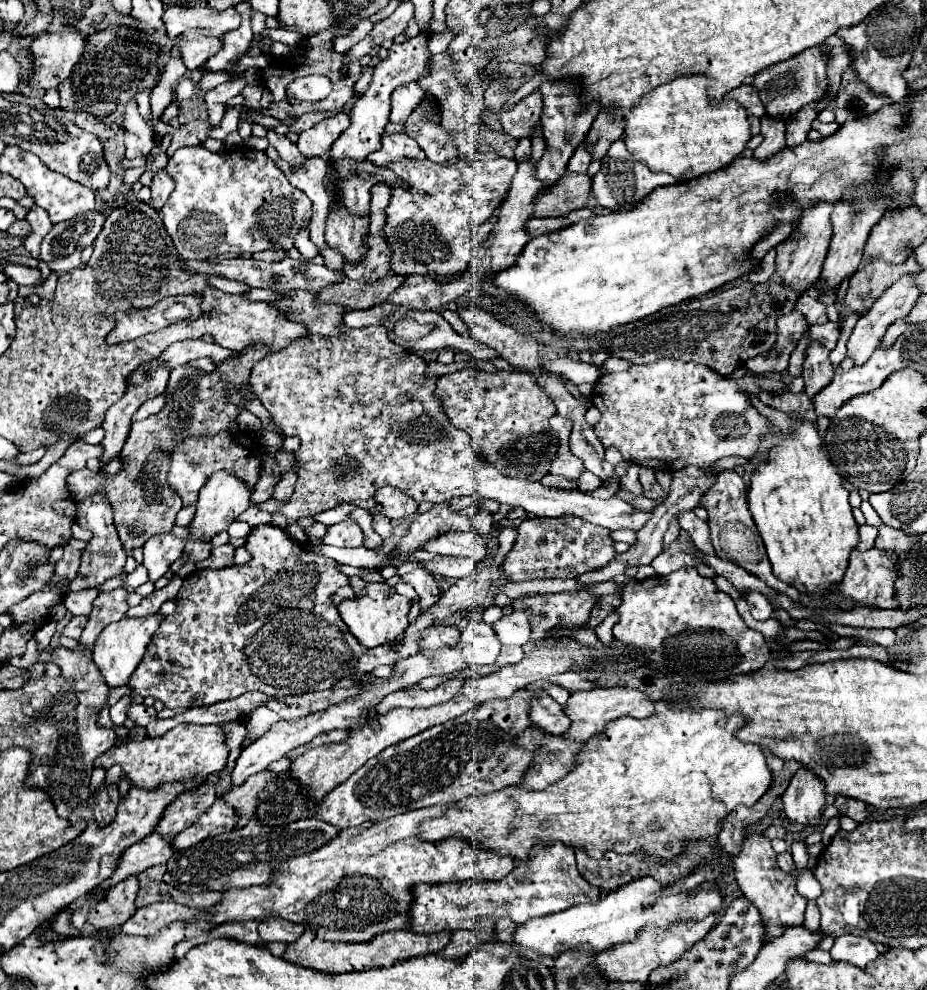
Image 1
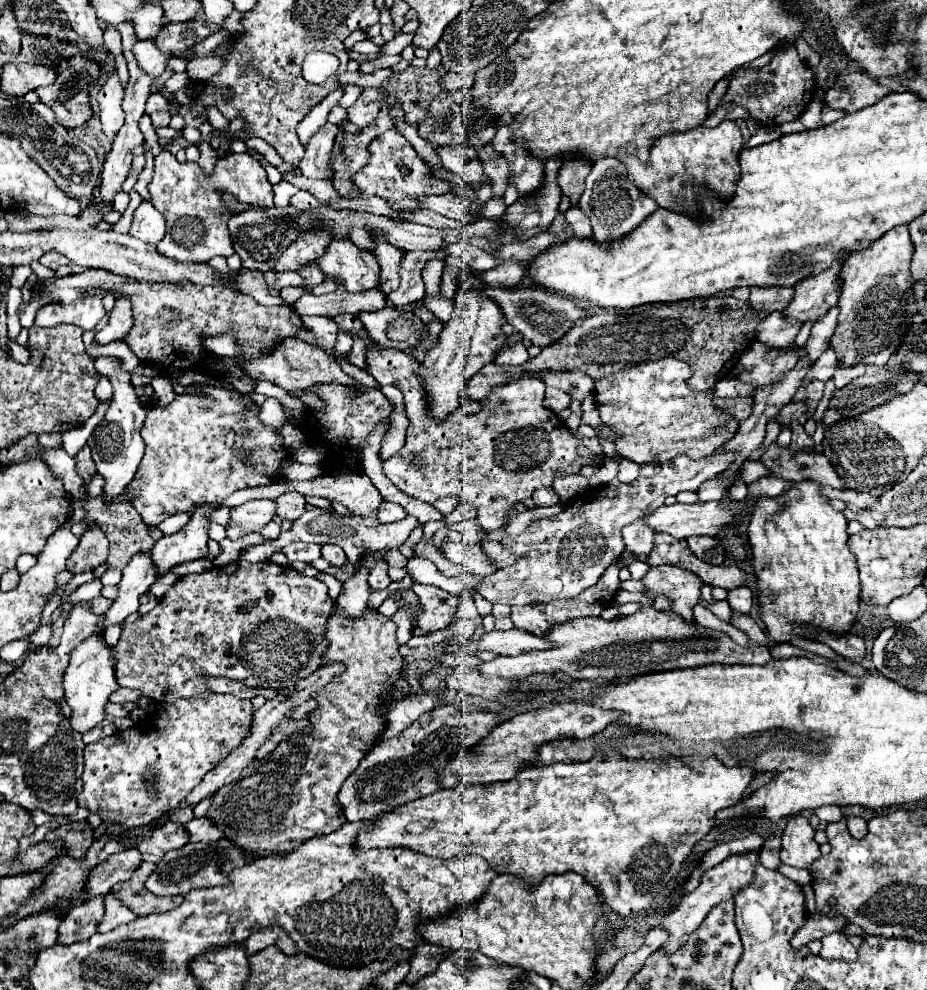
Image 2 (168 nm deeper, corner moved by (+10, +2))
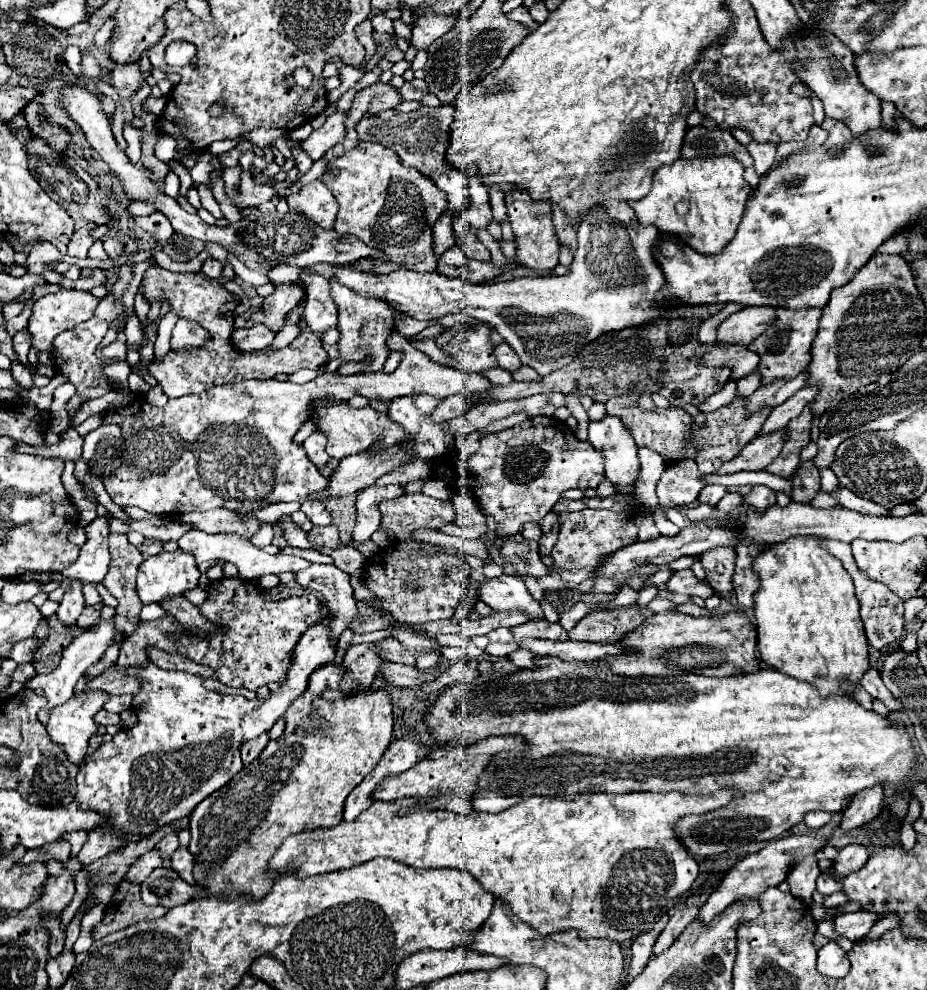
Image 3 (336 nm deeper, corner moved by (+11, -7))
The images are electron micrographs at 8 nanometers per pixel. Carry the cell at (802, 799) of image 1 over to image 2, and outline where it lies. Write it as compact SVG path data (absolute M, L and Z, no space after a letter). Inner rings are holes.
M803 815L787 817L783 847L781 847L781 861L791 867L809 869L811 863L817 857L821 857L819 845L815 843L813 835L815 835L815 829L811 827L807 817Z

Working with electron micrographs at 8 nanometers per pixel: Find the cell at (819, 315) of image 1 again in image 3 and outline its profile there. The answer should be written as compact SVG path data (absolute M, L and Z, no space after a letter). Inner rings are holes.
M724 346L724 348L712 348L702 356L702 364L704 366L726 366L732 370L730 380L740 380L746 378L752 370L756 370L756 354L748 352L748 348L744 346Z

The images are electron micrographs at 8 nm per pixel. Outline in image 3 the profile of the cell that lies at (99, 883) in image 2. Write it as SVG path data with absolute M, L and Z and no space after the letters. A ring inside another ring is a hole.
M76 914L74 916L74 920L68 924L68 928L66 928L66 940L64 940L64 949L65 950L73 950L74 942L76 942L76 938L78 938L78 934L80 934L80 914Z

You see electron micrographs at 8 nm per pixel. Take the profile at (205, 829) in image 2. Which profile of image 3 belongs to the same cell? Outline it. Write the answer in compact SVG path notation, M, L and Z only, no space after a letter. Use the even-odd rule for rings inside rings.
M178 848L172 854L172 870L178 872L178 876L184 878L184 882L190 884L190 880L192 880L192 854L188 854L188 848Z

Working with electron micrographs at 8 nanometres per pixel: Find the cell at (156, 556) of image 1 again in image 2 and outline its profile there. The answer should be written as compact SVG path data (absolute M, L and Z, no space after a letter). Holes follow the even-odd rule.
M139 551L131 557L129 565L123 569L123 579L119 583L119 597L113 601L111 609L105 613L105 625L121 623L125 617L139 609L139 597L157 581L157 565L149 551Z

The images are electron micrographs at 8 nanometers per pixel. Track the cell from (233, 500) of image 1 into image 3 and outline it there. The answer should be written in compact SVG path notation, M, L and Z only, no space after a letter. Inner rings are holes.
M176 550L148 558L138 568L136 594L142 604L162 602L196 588L200 572L194 556Z

